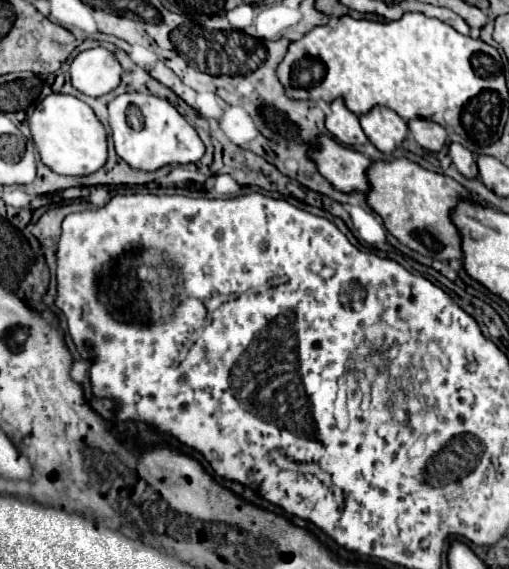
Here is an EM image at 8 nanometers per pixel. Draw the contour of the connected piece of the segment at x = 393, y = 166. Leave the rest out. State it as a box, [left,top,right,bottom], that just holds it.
[365,157,475,261]

